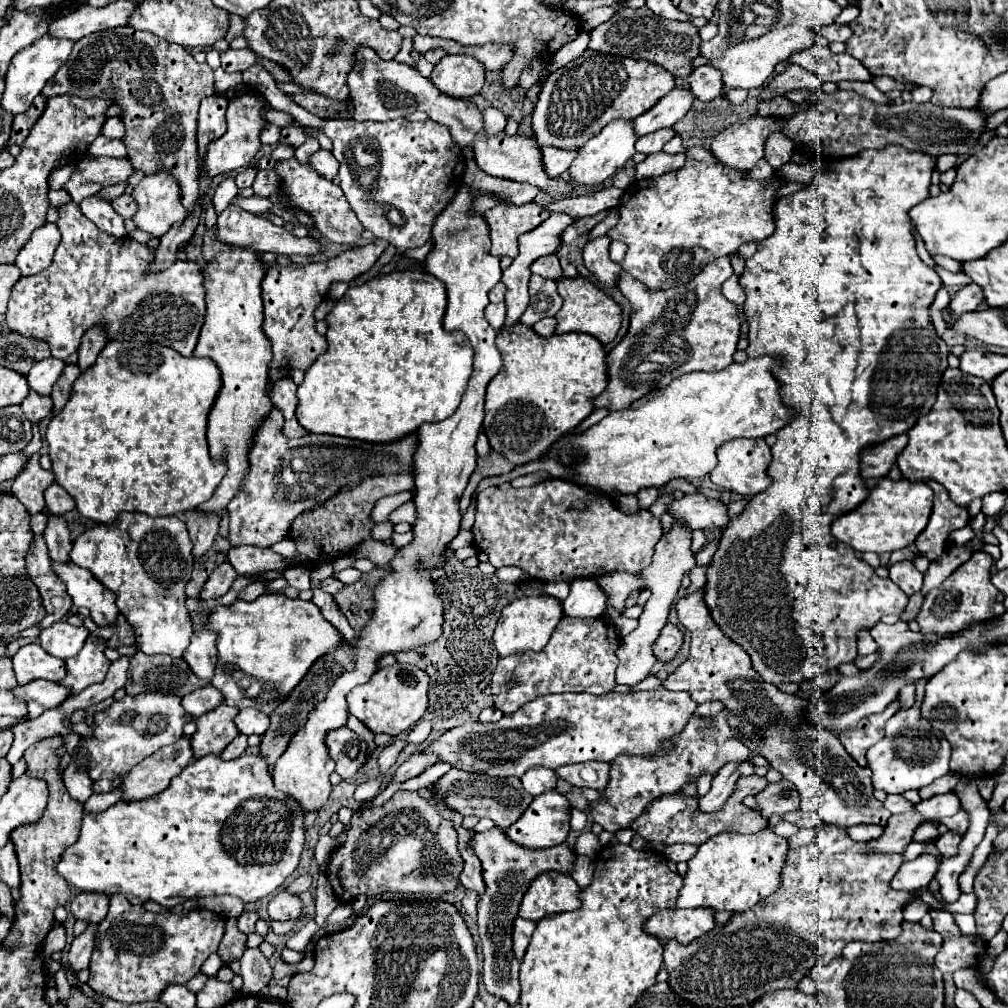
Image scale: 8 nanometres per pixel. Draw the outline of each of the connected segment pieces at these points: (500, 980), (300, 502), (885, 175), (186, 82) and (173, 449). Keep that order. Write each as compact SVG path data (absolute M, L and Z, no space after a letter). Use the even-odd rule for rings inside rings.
M493 827L483 833L475 833L473 851L481 859L483 879L487 889L483 897L479 897L477 907L477 927L483 945L483 983L485 989L515 1007L519 1001L519 961L513 955L513 923L517 919L517 909L521 905L523 895L527 893L531 881L547 871L557 871L563 875L571 875L575 853L567 843L555 845L551 849L523 849L515 845L509 837L505 837L505 829Z
M277 407L263 419L263 425L255 431L255 439L249 449L249 471L239 487L239 493L227 505L229 511L229 543L235 545L255 545L255 547L271 547L283 541L289 535L291 523L297 515L315 509L341 489L351 489L367 477L389 477L399 473L413 473L413 451L417 447L417 437L409 435L393 443L365 443L357 439L345 439L335 435L305 435L301 439L287 439L281 433L283 415Z
M887 145L881 151L861 151L855 157L835 161L833 167L817 175L811 185L807 185L805 189L793 195L781 197L777 201L775 233L757 245L755 255L745 263L745 271L739 277L739 283L747 293L747 301L743 307L745 307L745 315L749 317L749 347L745 351L749 357L769 355L773 359L779 359L779 365L773 369L773 375L781 387L779 395L783 405L795 409L795 415L777 433L777 443L771 447L773 461L769 465L767 475L773 479L773 483L763 493L749 499L743 513L731 519L721 535L719 551L715 553L713 565L707 571L705 603L711 609L711 615L715 623L723 629L723 633L749 653L753 661L753 669L773 685L803 683L825 673L827 669L837 667L839 663L847 663L847 661L851 663L857 657L859 631L871 629L873 625L877 625L877 621L883 615L901 615L907 605L907 595L897 585L893 585L891 579L879 577L871 565L859 559L855 549L835 541L835 537L831 535L831 523L835 521L837 513L833 513L835 509L831 507L831 503L839 497L839 515L845 515L853 511L855 507L859 507L863 499L867 499L869 489L859 473L861 451L865 447L873 447L881 441L887 441L895 435L907 433L915 425L919 415L925 413L925 401L927 401L927 413L929 413L937 399L937 385L941 381L941 375L947 369L949 347L937 335L929 317L929 305L933 303L935 293L941 287L941 277L919 259L915 251L915 239L911 233L913 225L909 217L911 207L915 207L919 201L925 201L929 197L933 167L935 167L935 157L927 157L925 153L919 153L919 151L907 151L899 145Z
M115 27L99 33L91 33L79 39L71 51L71 57L59 67L55 77L43 87L43 97L55 95L75 95L95 99L105 95L113 105L121 107L121 121L125 123L123 143L127 147L127 157L131 165L147 175L157 171L171 171L183 191L183 205L187 211L193 209L199 197L199 159L197 159L197 111L203 97L213 95L213 69L207 63L197 63L193 55L175 43L167 43L153 33L137 31L131 27Z
M109 341L93 367L79 375L65 409L47 427L55 481L77 501L77 511L109 525L123 511L151 517L179 515L205 503L227 473L225 459L213 461L205 431L207 415L221 389L219 367L211 359L181 357L165 345Z

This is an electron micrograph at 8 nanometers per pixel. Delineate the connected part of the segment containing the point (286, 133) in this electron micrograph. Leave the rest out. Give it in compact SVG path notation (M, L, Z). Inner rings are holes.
M285 127L281 137L283 137L283 141L287 141L287 145L295 145L295 147L303 145L307 139L307 135L303 133L301 127Z

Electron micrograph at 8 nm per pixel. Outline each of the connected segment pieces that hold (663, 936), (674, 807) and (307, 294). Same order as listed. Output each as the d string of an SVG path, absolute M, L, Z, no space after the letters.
M663 909L651 915L643 929L667 943L671 939L689 945L693 939L709 933L715 927L715 913L711 909Z
M751 775L751 777L739 777L733 795L725 801L723 809L715 811L715 813L703 813L699 809L699 797L687 797L683 793L671 793L667 797L659 797L655 799L643 813L639 819L631 821L631 829L641 835L651 851L655 853L663 853L665 847L673 845L673 843L693 843L693 845L701 845L705 843L711 835L719 835L719 833L759 833L767 827L767 819L755 811L749 811L749 808L743 805L743 797L747 795L757 795L759 791L763 791L767 787L767 779L759 777L759 775Z
M377 239L371 245L357 247L351 251L341 253L325 263L309 263L297 265L291 263L289 267L273 265L269 267L267 275L261 281L261 297L263 297L263 333L273 345L273 359L271 369L301 369L303 373L313 365L313 361L327 351L327 339L315 331L315 317L313 311L325 299L333 281L353 281L355 277L367 273L381 253L387 249L387 241Z

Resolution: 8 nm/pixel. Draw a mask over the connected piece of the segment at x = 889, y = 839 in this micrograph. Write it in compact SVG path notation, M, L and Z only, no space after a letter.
M917 813L893 815L885 827L883 837L869 841L869 847L879 853L905 853L907 845L913 841L915 829L923 823L933 823L935 827L941 825L941 821L927 821L927 817L919 817Z

